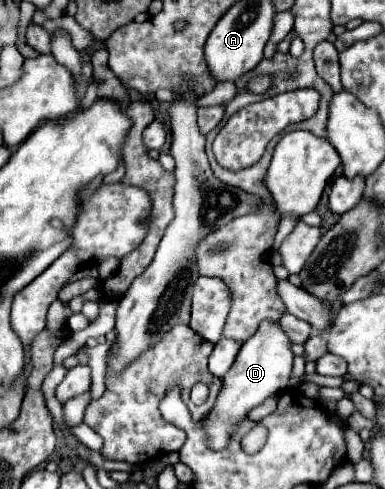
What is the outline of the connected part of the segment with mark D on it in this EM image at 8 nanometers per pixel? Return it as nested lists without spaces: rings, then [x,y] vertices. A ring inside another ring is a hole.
[[[263,321],[257,333],[247,339],[233,363],[233,367],[223,375],[223,389],[217,397],[215,407],[209,413],[205,423],[205,431],[209,435],[211,449],[223,449],[227,445],[227,435],[235,431],[235,425],[259,403],[263,403],[269,395],[281,393],[289,385],[289,377],[293,371],[293,351],[291,339],[283,331],[279,321]]]

